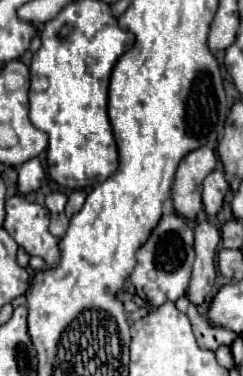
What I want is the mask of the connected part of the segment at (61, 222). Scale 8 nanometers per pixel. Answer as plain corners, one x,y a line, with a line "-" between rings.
53,214
51,216
51,226
49,226
49,230
53,232
53,236
57,236
57,238
61,238
63,234
65,234
65,228
69,226
69,218
65,216
65,214

